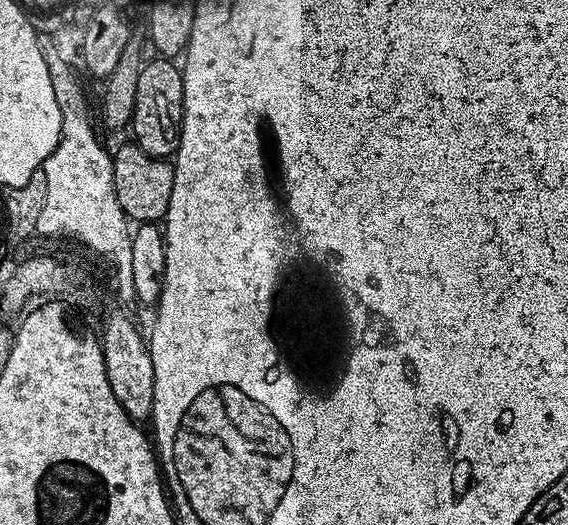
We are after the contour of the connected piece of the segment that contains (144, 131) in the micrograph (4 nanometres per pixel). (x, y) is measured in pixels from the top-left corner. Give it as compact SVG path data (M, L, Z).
M171 58L148 59L137 81L137 102L131 115L130 131L135 131L134 143L145 154L160 158L174 157L183 129L183 74L180 65Z

